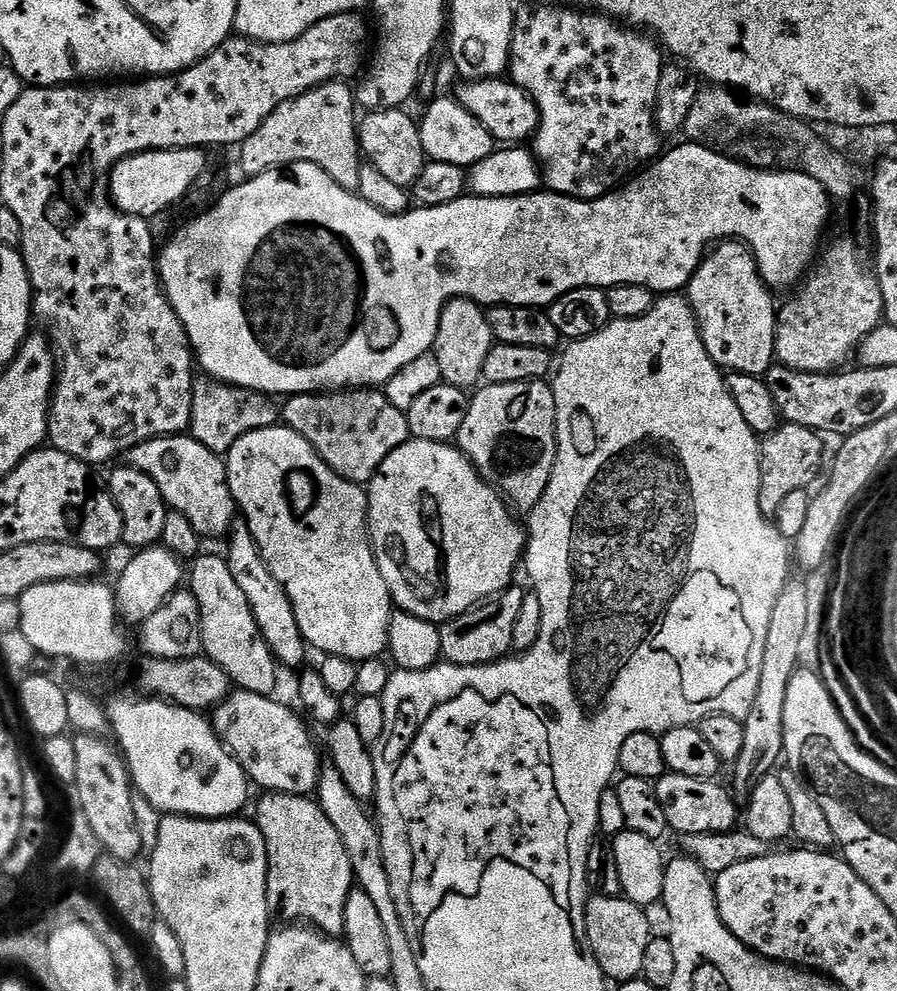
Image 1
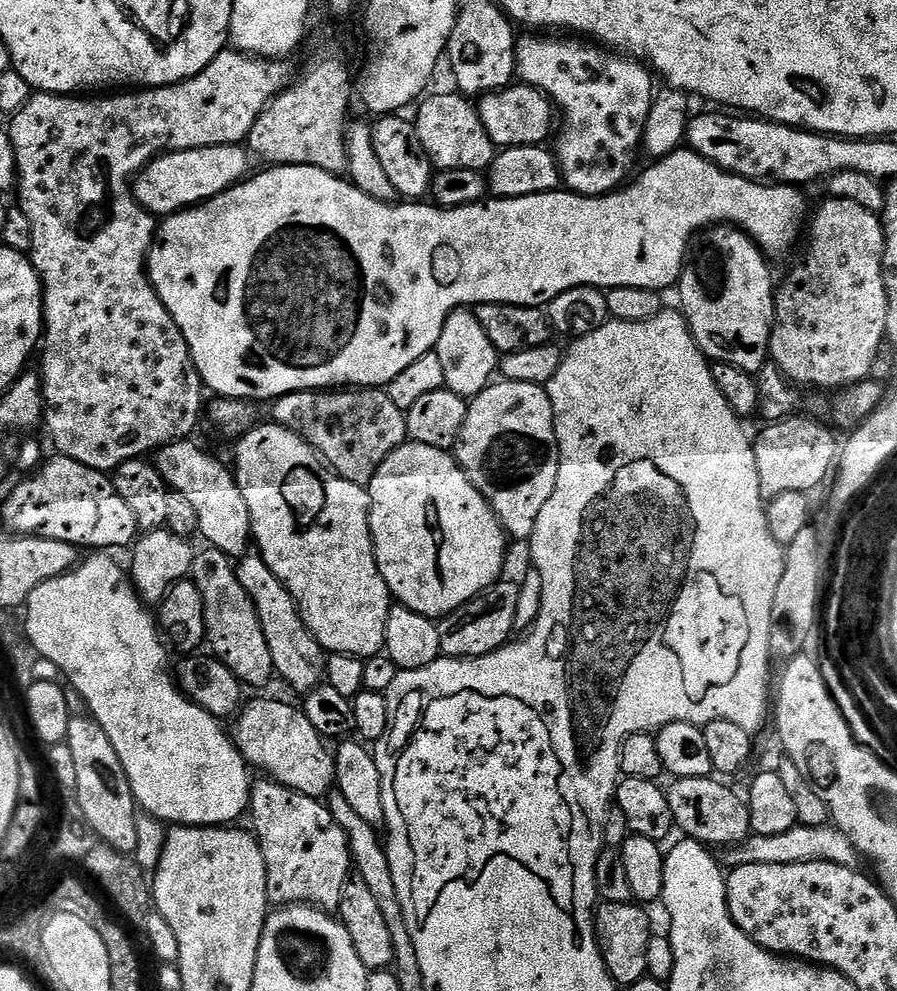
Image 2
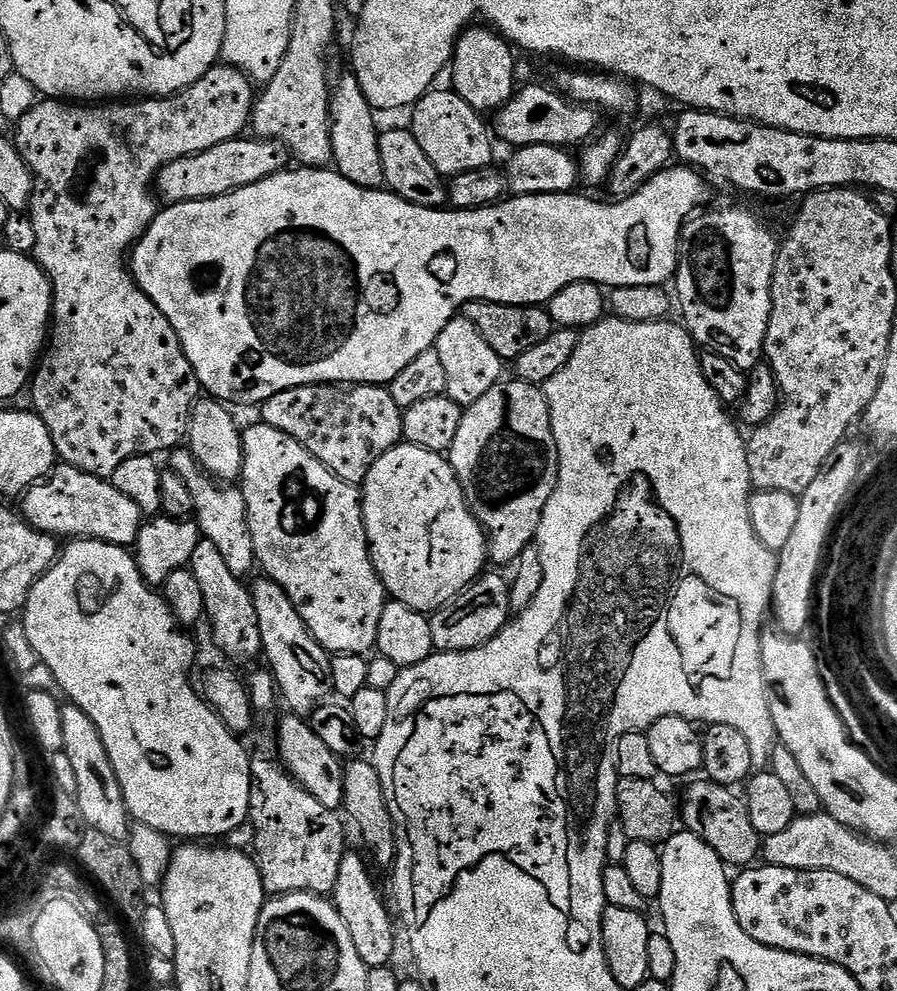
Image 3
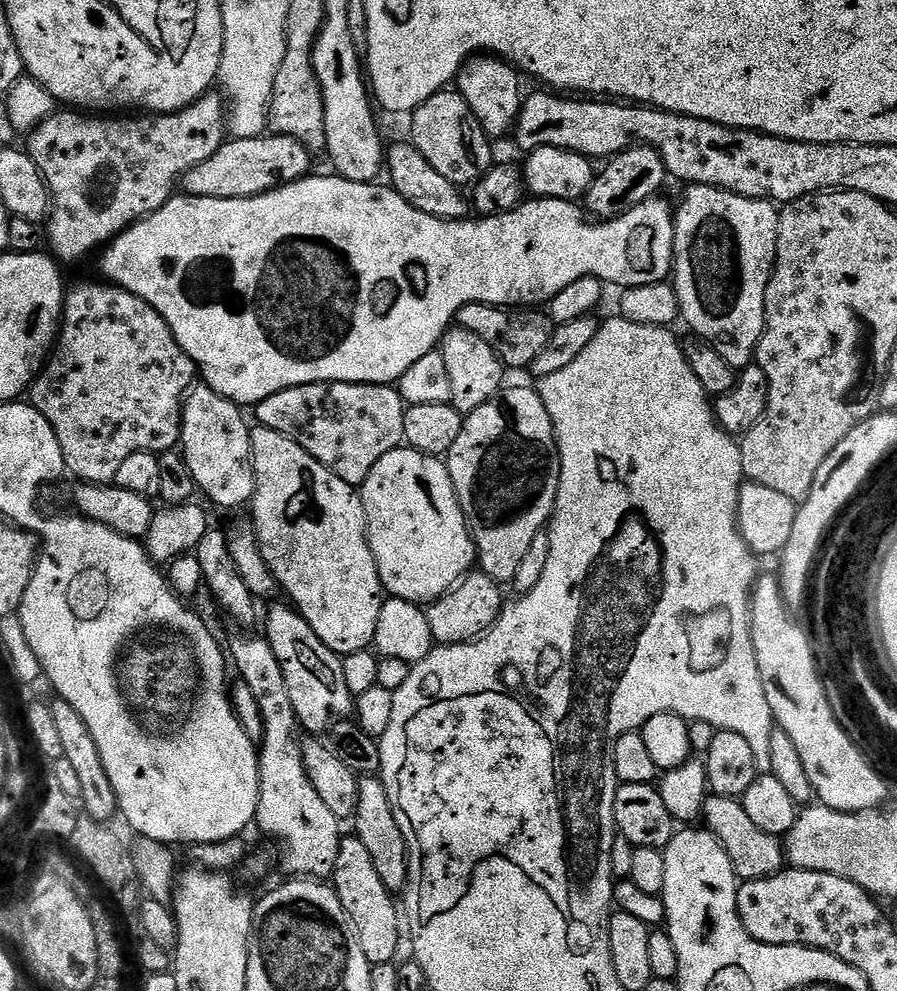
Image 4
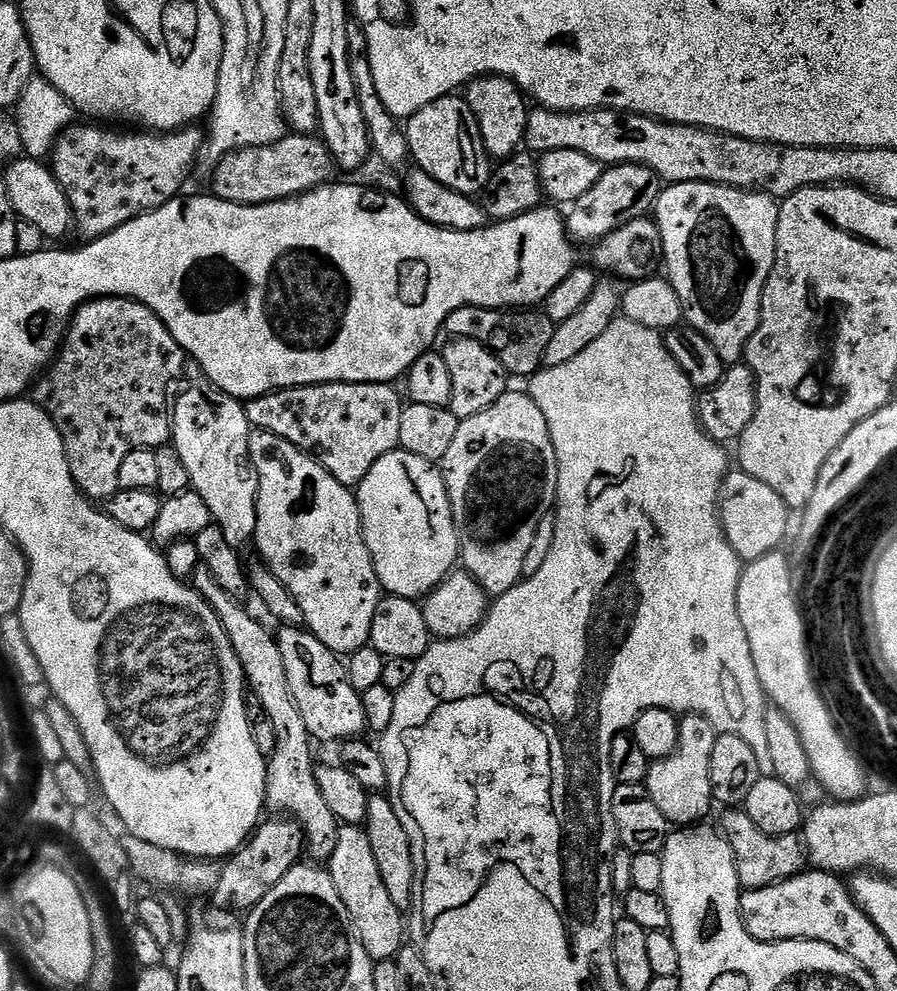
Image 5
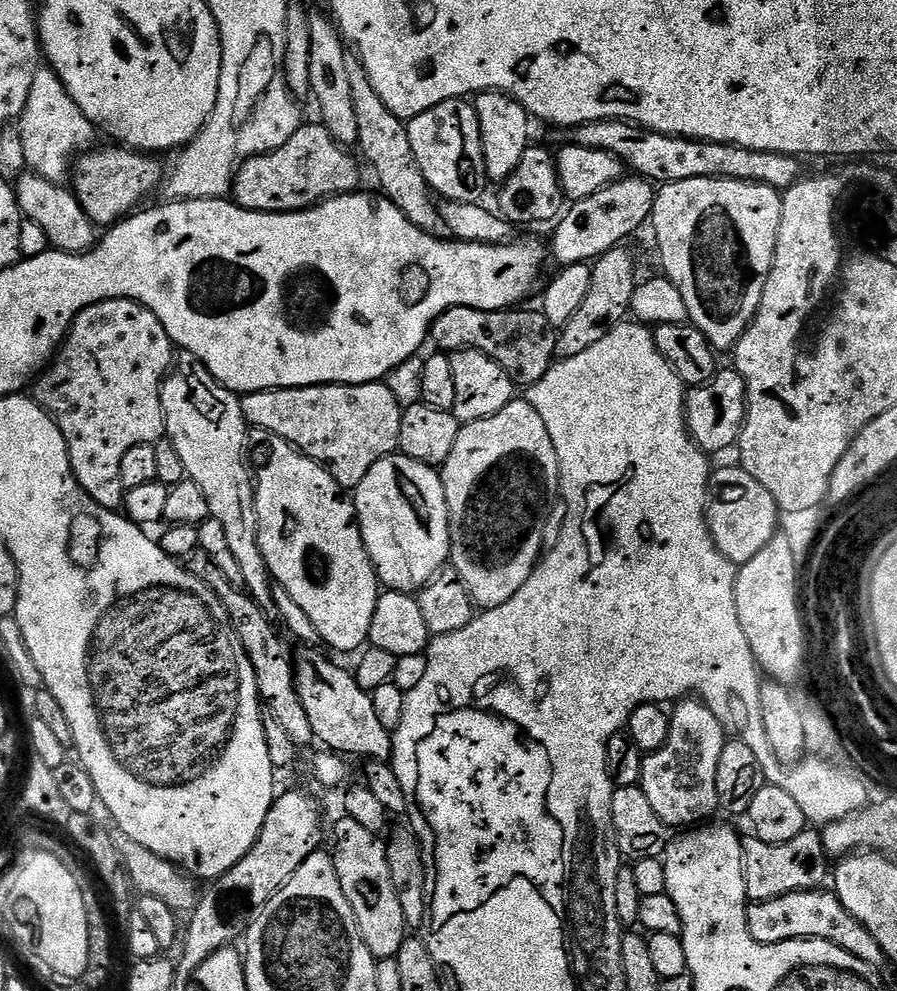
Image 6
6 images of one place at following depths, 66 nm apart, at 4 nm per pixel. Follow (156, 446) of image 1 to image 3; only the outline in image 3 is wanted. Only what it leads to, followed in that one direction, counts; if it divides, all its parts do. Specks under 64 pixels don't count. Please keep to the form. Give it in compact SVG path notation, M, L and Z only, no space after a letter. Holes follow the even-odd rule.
M187 450L173 451L170 459L172 459L171 471L176 472L182 478L182 482L186 482L186 486L190 486L190 494L194 497L196 507L194 519L200 525L203 539L214 542L214 546L218 546L222 558L226 558L230 570L234 570L236 576L251 577L253 575L251 572L257 571L258 561L243 491L236 486L221 486L205 472L203 466Z

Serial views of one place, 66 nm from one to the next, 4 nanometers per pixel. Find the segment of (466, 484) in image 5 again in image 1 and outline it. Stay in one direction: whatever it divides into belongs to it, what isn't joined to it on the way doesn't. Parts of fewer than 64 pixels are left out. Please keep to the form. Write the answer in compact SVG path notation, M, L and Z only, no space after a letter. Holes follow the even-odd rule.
M527 380L490 384L481 387L475 395L469 399L468 413L462 421L462 430L458 430L455 443L474 465L480 477L496 489L517 513L531 513L532 508L538 506L542 494L546 494L546 486L550 482L556 461L556 407L551 383Z

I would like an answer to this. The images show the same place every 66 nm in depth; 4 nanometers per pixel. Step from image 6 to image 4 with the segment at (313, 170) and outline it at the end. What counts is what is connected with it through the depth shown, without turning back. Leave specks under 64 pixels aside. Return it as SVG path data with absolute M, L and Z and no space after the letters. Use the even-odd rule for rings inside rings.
M265 134L254 138L229 139L206 162L194 166L182 178L182 188L198 198L250 198L266 194L281 184L303 180L313 171L313 153L289 136Z

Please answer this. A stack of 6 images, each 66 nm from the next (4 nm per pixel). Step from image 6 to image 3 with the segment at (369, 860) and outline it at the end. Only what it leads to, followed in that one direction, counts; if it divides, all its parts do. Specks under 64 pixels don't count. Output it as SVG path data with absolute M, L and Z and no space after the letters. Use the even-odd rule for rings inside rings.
M349 851L342 858L334 903L346 926L350 926L350 934L354 938L354 946L358 946L358 954L362 954L362 962L368 965L369 969L389 967L393 963L392 955L396 952L396 928L392 925L392 916L388 913L363 858L356 852Z

